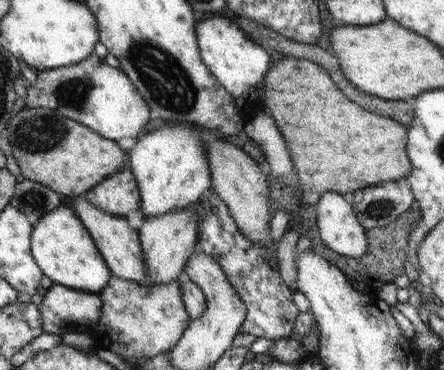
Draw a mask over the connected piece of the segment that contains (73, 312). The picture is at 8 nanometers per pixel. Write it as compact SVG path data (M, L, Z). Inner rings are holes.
M52 283L37 307L41 311L44 332L62 335L66 331L93 333L101 320L102 306L104 301L98 293Z

